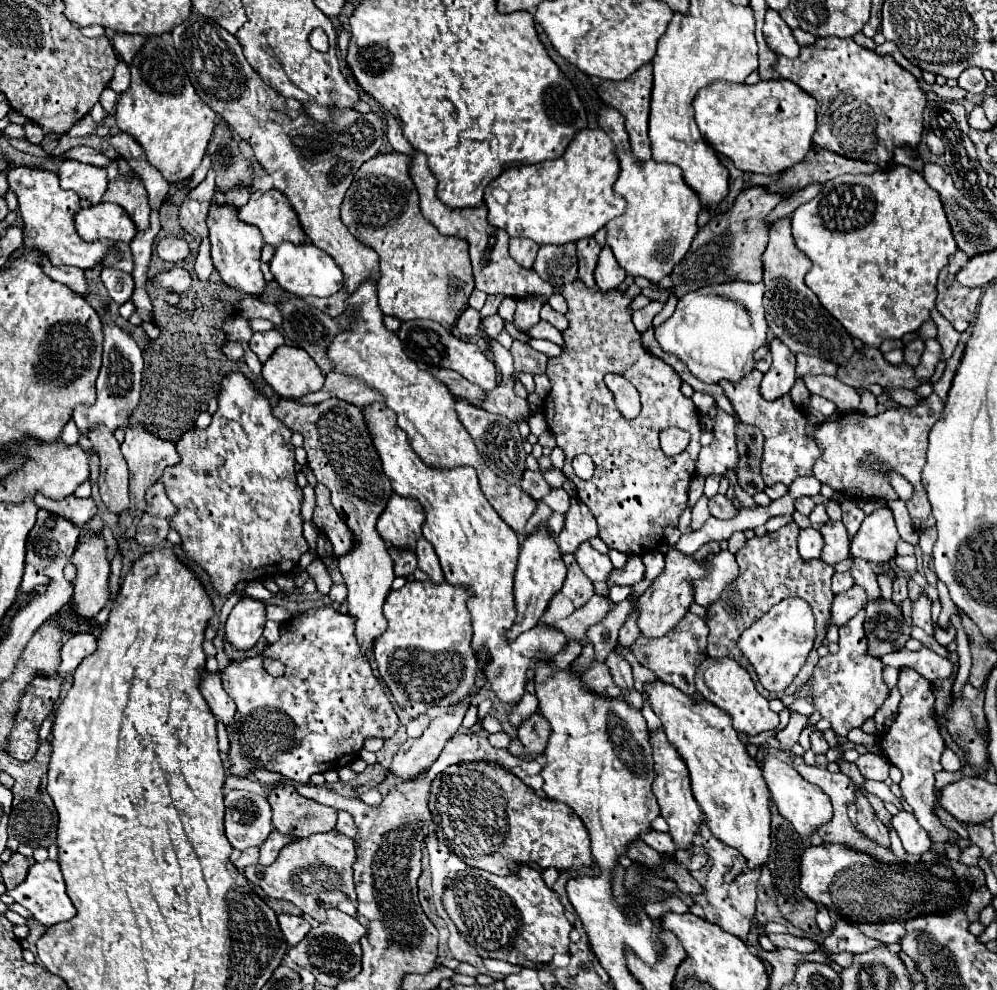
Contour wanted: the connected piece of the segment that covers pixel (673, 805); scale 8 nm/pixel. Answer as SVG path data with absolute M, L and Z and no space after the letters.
M651 730L649 732L649 742L653 748L653 760L655 760L655 782L651 786L659 808L661 808L661 816L665 818L665 822L669 824L669 834L673 838L673 842L679 848L689 848L693 836L699 832L701 826L701 810L699 804L695 802L693 794L691 794L691 782L689 782L689 770L683 762L683 758L679 756L677 748L667 740L665 730Z

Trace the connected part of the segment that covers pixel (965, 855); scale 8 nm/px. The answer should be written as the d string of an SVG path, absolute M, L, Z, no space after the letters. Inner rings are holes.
M969 844L965 850L961 850L961 856L959 856L959 862L967 864L967 866L977 866L977 860L981 856L981 850L975 846L975 844Z

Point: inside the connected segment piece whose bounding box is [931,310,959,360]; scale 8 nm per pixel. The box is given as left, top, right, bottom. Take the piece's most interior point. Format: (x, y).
(946, 336)

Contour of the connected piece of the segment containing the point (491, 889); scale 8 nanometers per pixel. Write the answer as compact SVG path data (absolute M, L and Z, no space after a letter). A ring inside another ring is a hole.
M519 866L517 874L513 872L509 876L495 876L495 874L485 872L485 870L467 868L447 886L447 890L443 894L443 904L445 904L447 914L455 922L457 930L461 932L461 936L473 948L477 948L477 954L481 958L497 958L497 960L525 966L525 962L527 964L529 962L551 964L551 960L557 952L559 954L569 952L569 932L573 926L565 918L565 910L563 910L563 904L559 902L557 894L545 886L541 872L533 870L531 866ZM497 890L501 894L509 896L511 900L497 900Z

